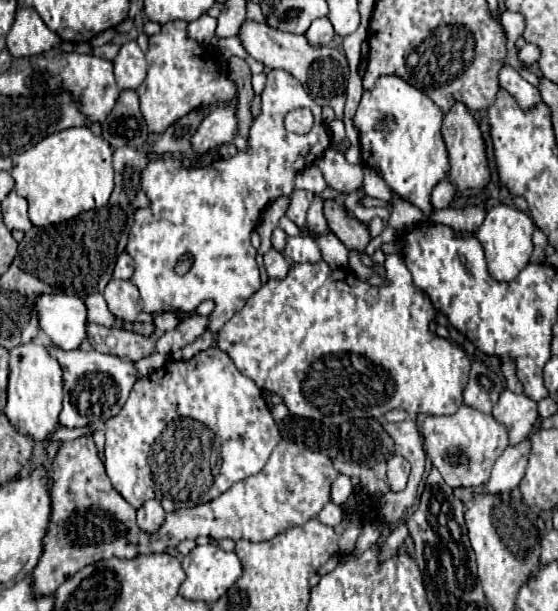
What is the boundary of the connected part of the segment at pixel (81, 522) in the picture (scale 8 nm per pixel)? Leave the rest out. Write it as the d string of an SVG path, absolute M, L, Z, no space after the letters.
M83 435L65 441L57 451L55 465L49 473L53 481L53 513L49 531L43 539L43 555L33 569L33 591L35 595L55 593L63 581L73 577L85 565L107 557L131 559L141 553L173 551L183 539L273 539L275 535L313 519L331 501L329 489L337 475L331 459L324 453L281 439L259 473L235 483L229 491L209 503L167 513L159 531L145 533L135 523L135 509L113 489L105 465L97 457L93 437Z

